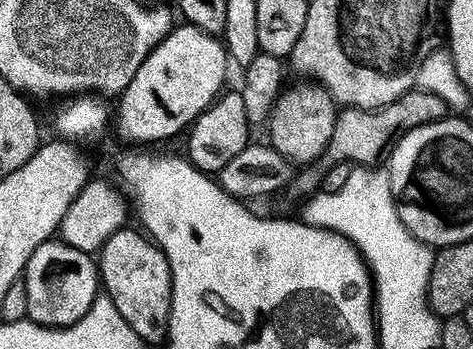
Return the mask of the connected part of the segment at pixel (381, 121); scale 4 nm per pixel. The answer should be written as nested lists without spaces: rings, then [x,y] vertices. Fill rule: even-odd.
[[[414,87],[405,93],[395,103],[385,106],[383,109],[362,109],[360,111],[346,108],[338,112],[335,119],[335,131],[331,131],[331,139],[327,143],[325,153],[330,162],[348,161],[353,167],[373,167],[377,161],[386,156],[387,150],[409,129],[414,129],[420,125],[426,125],[432,121],[442,121],[447,116],[447,106],[442,98],[425,89]]]

